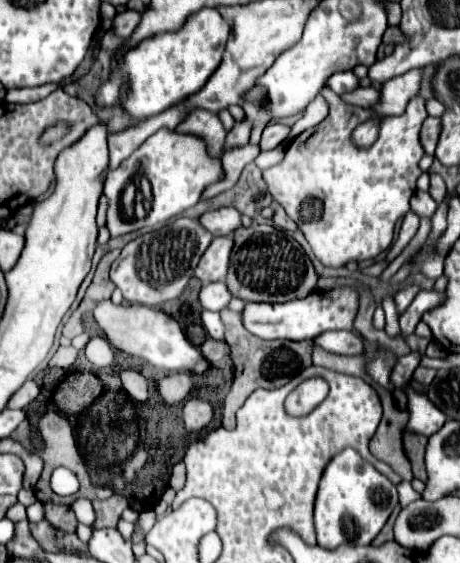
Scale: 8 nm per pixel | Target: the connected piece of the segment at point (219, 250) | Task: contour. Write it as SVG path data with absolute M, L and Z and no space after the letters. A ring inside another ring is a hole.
M223 236L215 238L211 242L211 246L207 248L207 252L203 254L199 266L195 268L195 276L203 282L225 282L227 278L227 264L229 264L229 256L227 256L227 240L223 240Z

